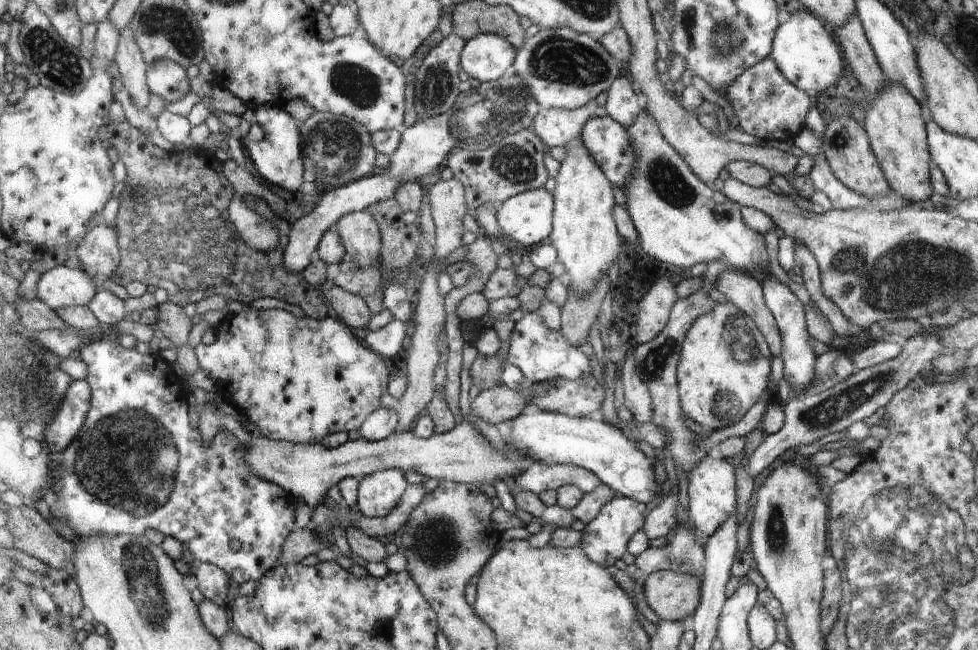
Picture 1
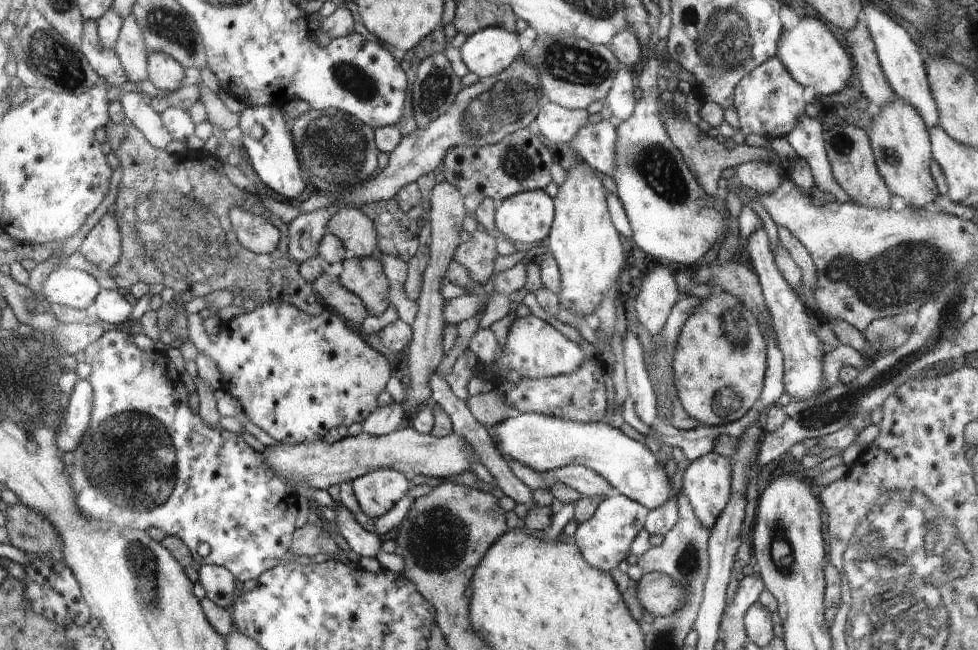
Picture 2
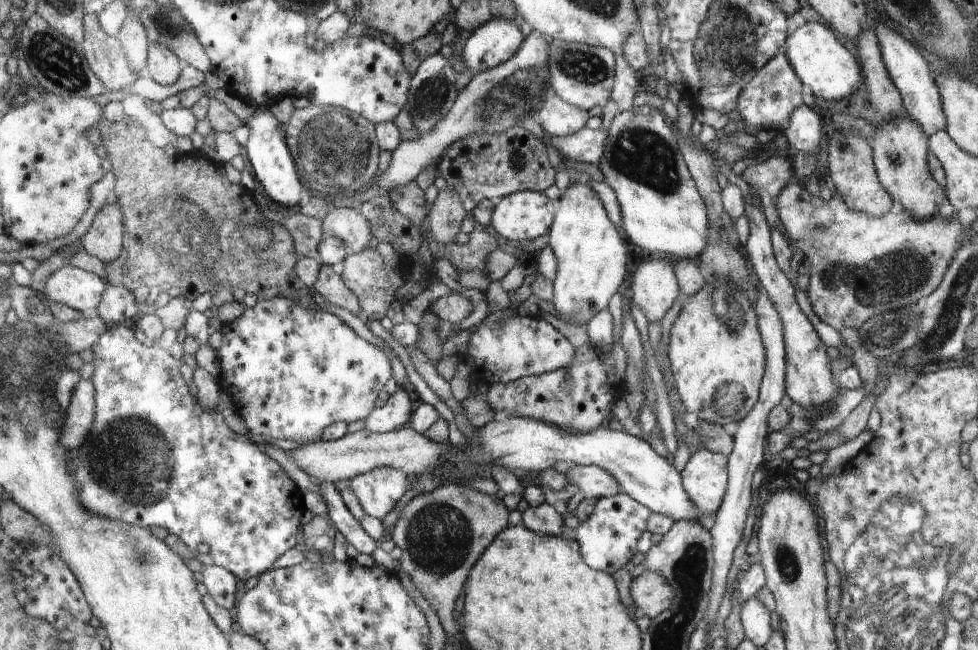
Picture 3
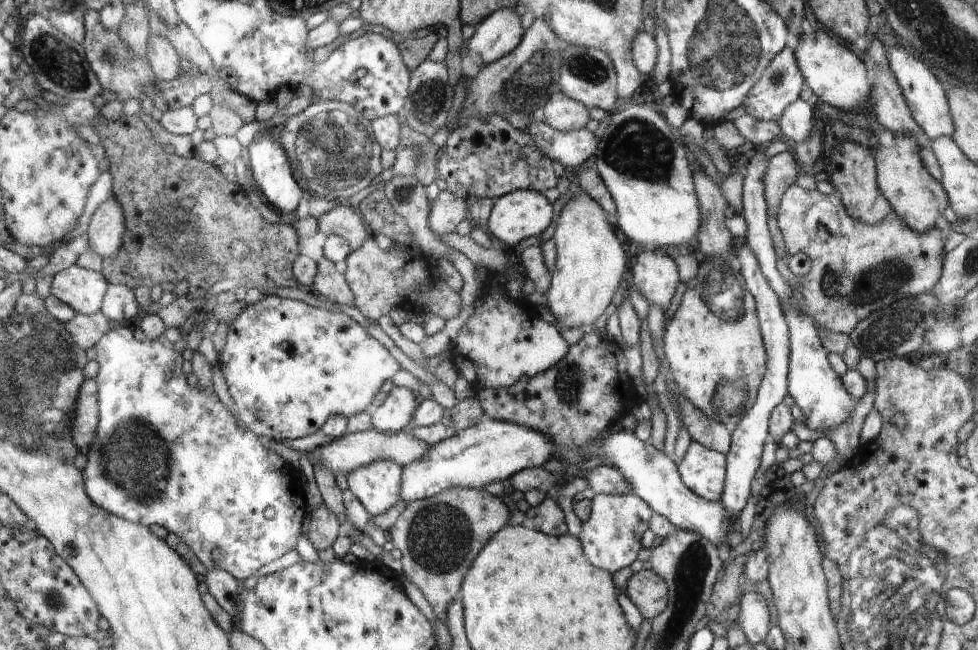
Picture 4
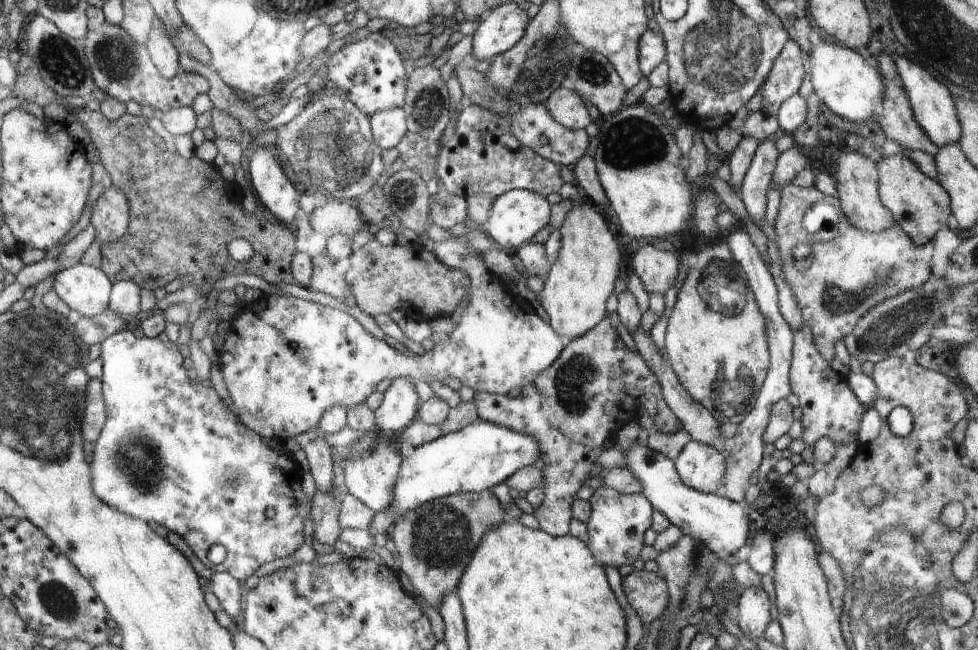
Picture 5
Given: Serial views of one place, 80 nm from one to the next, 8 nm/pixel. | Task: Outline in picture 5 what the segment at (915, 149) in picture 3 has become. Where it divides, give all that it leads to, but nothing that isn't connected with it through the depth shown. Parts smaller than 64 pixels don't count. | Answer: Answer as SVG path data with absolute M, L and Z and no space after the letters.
M881 152L876 159L878 160L876 165L879 174L879 197L892 214L896 225L917 247L934 240L938 230L948 226L947 218L951 214L951 200L944 187L937 180L928 178L918 170L918 167L906 158L903 152L892 156Z

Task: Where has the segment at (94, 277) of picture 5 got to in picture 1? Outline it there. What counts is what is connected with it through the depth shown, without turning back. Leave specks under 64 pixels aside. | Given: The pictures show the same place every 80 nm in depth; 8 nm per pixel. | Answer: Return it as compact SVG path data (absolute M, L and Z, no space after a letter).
M56 266L41 274L37 298L51 310L85 307L96 297L98 288L82 269Z

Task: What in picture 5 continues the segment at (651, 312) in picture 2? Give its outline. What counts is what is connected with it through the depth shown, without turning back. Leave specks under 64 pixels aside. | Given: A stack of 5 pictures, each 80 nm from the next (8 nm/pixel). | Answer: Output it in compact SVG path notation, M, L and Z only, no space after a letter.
M641 244L632 258L632 270L643 280L648 292L665 292L674 285L678 276L679 255L670 250L658 250Z

